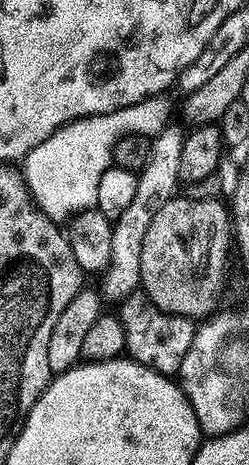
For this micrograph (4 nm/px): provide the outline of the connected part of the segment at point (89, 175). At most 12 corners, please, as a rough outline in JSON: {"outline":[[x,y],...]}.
{"outline":[[164,95],[57,129],[22,160],[36,210],[93,210],[127,135],[170,126]]}

